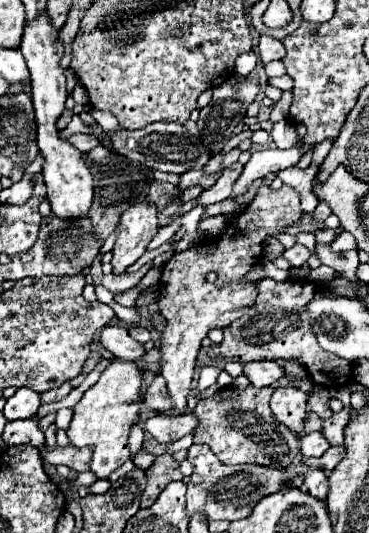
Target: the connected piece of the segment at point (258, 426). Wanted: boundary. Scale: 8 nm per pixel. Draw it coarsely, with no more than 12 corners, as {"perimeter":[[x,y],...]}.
{"perimeter":[[274,387],[200,399],[194,443],[224,465],[286,469],[298,437],[268,407]]}

